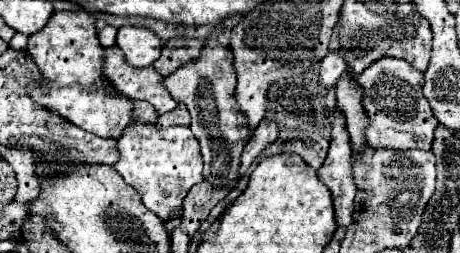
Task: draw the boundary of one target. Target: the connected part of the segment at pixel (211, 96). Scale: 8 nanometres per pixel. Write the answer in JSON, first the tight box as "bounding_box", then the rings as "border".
{"bounding_box":[164,28,252,188],"border":[[[220,28],[210,32],[208,38],[204,40],[200,56],[184,64],[182,68],[174,70],[168,78],[164,78],[164,86],[168,88],[168,92],[178,102],[182,102],[192,116],[190,130],[202,146],[204,176],[216,188],[238,182],[240,154],[252,136],[248,118],[240,110],[236,96],[234,96],[234,90],[236,90],[234,54],[230,50],[230,44],[220,40],[220,34],[222,34]]]}

